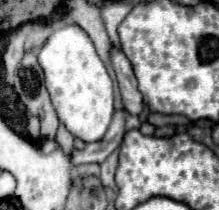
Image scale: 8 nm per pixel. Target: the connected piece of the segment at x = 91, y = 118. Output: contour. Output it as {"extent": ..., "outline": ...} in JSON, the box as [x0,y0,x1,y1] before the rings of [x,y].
{"extent":[38,23,114,143],"outline":[[[76,23],[60,25],[40,47],[38,63],[44,71],[52,105],[64,127],[86,143],[102,139],[114,113],[114,83],[88,33]]]}

